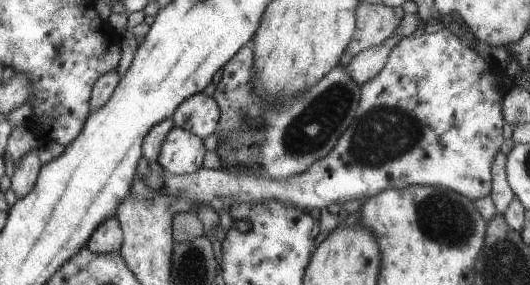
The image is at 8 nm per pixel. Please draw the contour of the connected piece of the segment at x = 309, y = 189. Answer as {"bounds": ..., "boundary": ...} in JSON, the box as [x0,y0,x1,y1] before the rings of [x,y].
{"bounds":[141,26,502,210],"boundary":[[[444,26],[440,32],[433,34],[422,34],[420,36],[404,36],[399,39],[399,42],[392,47],[389,56],[387,57],[384,67],[371,79],[361,85],[362,94],[359,97],[359,105],[355,111],[355,118],[351,121],[351,125],[344,131],[339,141],[335,143],[335,146],[328,151],[323,158],[317,159],[310,167],[307,172],[303,174],[295,175],[293,178],[275,180],[264,176],[251,176],[239,174],[237,172],[226,171],[222,169],[214,168],[200,168],[196,173],[176,175],[168,170],[162,169],[162,172],[148,172],[144,177],[141,178],[144,184],[154,191],[158,195],[168,194],[169,196],[178,196],[186,198],[192,202],[198,204],[208,204],[212,199],[216,197],[220,200],[228,199],[231,203],[246,203],[250,202],[264,202],[266,200],[278,200],[285,204],[291,204],[292,206],[301,207],[305,210],[310,210],[313,207],[320,209],[327,207],[332,203],[338,203],[342,205],[346,200],[353,199],[365,199],[367,197],[378,194],[381,191],[387,190],[388,188],[400,188],[407,185],[423,185],[423,186],[438,186],[447,190],[455,191],[469,200],[475,200],[483,198],[485,195],[491,193],[491,163],[495,159],[498,147],[502,143],[502,111],[500,111],[500,89],[498,89],[497,79],[500,75],[494,75],[494,71],[490,71],[488,63],[484,63],[484,58],[480,53],[475,52],[475,49],[468,49],[468,47],[462,47],[462,43],[458,41],[457,37],[452,37],[452,29],[448,26]]]}

